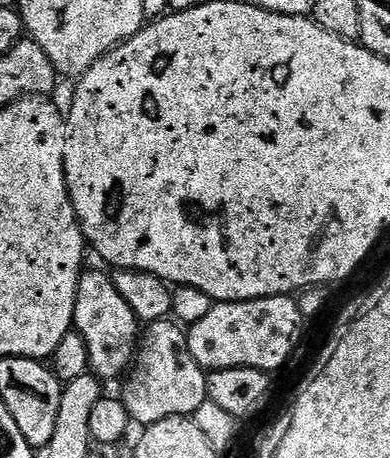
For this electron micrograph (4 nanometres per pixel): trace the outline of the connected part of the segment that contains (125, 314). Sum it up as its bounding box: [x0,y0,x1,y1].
[73,270,139,380]

